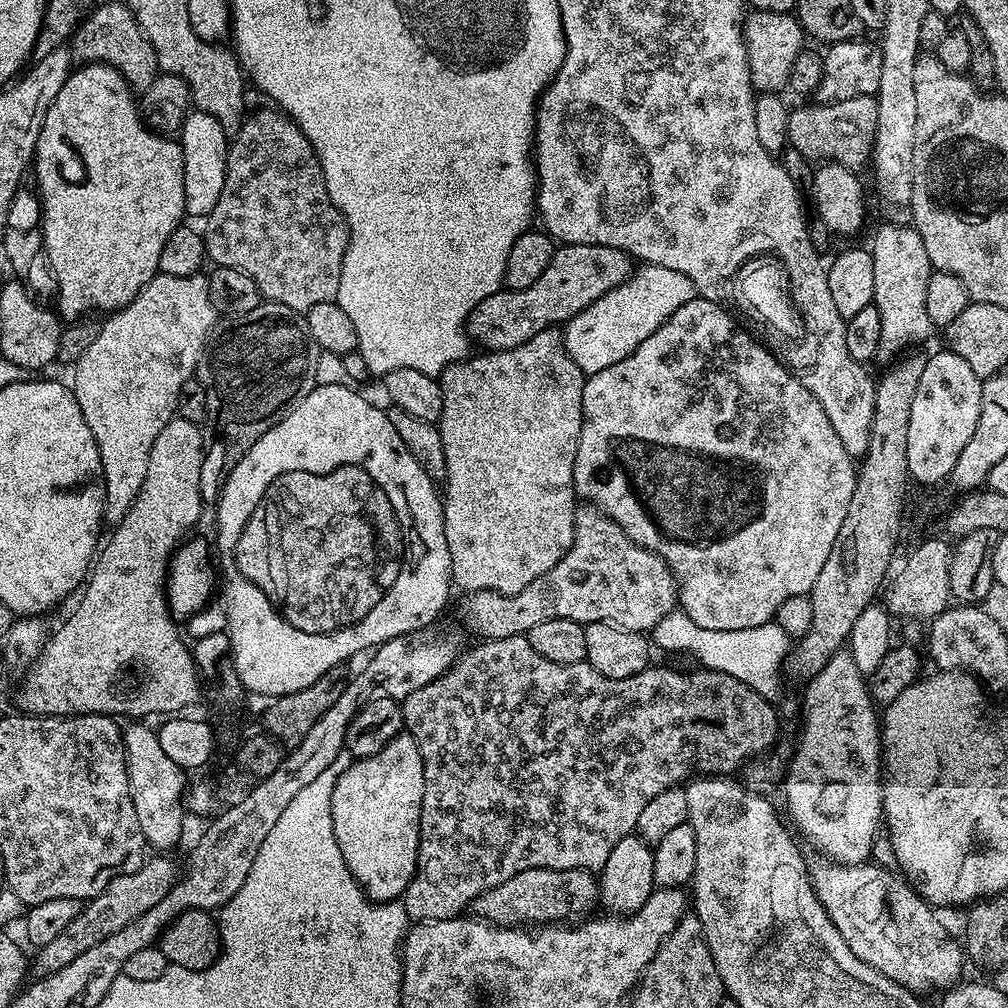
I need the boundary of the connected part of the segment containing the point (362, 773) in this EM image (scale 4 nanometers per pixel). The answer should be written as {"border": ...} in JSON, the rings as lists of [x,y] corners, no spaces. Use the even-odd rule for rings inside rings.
{"border":[[[407,734],[395,736],[389,744],[382,746],[382,750],[378,750],[378,754],[353,759],[352,765],[338,778],[338,782],[334,786],[334,794],[330,798],[330,818],[334,822],[334,838],[338,838],[338,855],[344,859],[350,874],[358,881],[360,888],[366,893],[368,899],[377,902],[400,900],[404,891],[407,890],[408,884],[414,878],[416,859],[420,849],[420,811],[422,810],[423,793],[424,763],[422,762],[422,754],[418,754],[418,742],[414,742],[414,738]]]}

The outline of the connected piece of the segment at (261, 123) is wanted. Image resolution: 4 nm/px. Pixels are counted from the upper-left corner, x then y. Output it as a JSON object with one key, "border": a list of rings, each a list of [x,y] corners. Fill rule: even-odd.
{"border":[[[267,107],[258,109],[253,116],[252,113],[245,115],[244,124],[238,130],[238,134],[231,137],[228,145],[226,182],[222,186],[222,194],[218,198],[214,210],[206,218],[205,224],[208,225],[202,228],[204,251],[207,259],[213,265],[242,270],[242,274],[250,274],[250,278],[254,278],[260,295],[265,301],[281,304],[290,310],[306,314],[311,308],[318,306],[318,302],[330,302],[331,300],[335,300],[338,294],[338,282],[342,278],[342,262],[348,249],[348,223],[344,215],[338,210],[338,206],[334,206],[334,202],[326,190],[326,178],[322,174],[320,159],[316,157],[314,146],[306,138],[304,131],[297,126],[291,116],[277,110],[275,107]]]}

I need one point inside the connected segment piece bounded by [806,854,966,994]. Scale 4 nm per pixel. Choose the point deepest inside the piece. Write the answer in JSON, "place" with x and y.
{"place":[881,917]}

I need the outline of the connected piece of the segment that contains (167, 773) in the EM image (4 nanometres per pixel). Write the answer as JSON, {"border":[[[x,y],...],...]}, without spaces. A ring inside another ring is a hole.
{"border":[[[128,722],[123,725],[124,753],[126,754],[126,770],[130,778],[130,794],[134,798],[134,811],[138,814],[138,826],[142,826],[145,845],[152,850],[172,850],[184,832],[185,809],[182,801],[186,796],[186,783],[184,784],[185,769],[178,765],[162,750],[159,731],[151,728],[148,722]]]}

